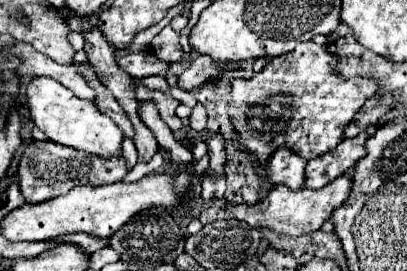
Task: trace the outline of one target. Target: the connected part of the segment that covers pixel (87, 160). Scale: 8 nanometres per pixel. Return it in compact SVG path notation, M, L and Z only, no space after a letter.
M31 142L19 162L19 188L27 204L39 204L67 194L73 186L105 186L121 180L125 174L127 168L123 156L107 160L93 154L79 154L79 150L53 142Z

